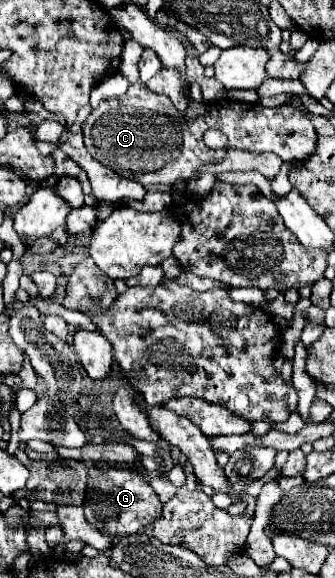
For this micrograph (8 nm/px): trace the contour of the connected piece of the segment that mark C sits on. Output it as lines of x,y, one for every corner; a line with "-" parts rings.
136,82
128,88
128,92
124,96
100,102
100,106
94,108
90,112
90,116
86,118
86,122
82,124
82,134
84,134
84,146
88,148
92,158
104,166
116,170
118,174
124,174
124,178
132,178
140,184
144,182
144,186
172,184
178,178
184,180
184,178
194,176
202,168
206,158
212,158
212,162
218,162
220,158
224,158
224,150
212,152
202,140
204,132
210,128
216,128
216,130
224,132
226,136
232,136
232,148
240,148
240,150
248,150
248,152
274,152
284,162
310,158
316,150
316,128
312,126
308,114
304,114
300,108
296,108
296,116
294,116
294,110
290,110
290,108
292,106
266,108
262,104
220,100
220,102
212,102
212,104
190,102
188,108
184,112
180,112
172,106
168,96
150,92
144,82

